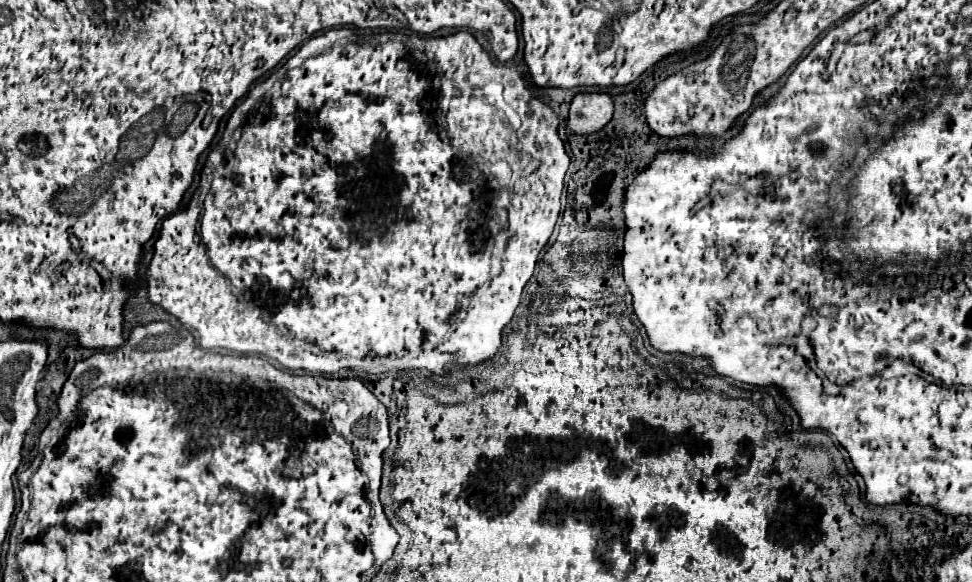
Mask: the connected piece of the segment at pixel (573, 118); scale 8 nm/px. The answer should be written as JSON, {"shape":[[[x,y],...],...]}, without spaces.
{"shape":[[[577,94],[569,108],[567,132],[589,136],[605,128],[613,116],[613,98],[609,94]]]}

